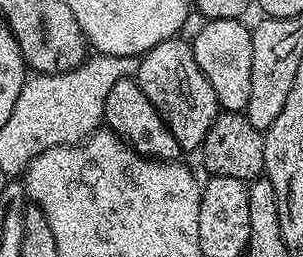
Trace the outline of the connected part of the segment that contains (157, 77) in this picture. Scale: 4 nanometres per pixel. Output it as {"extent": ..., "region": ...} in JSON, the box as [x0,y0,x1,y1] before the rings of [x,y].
{"extent":[135,36,219,151],"region":[[[179,36],[161,41],[140,57],[135,81],[160,112],[182,151],[200,149],[211,124],[218,116],[219,107],[215,100],[214,88],[208,83],[207,76],[200,71],[199,64],[195,61],[192,43]]]}

